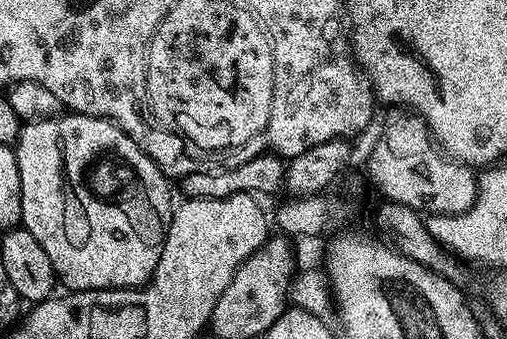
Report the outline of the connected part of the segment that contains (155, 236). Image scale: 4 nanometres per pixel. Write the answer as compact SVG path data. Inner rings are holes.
M55 114L45 118L32 120L22 125L22 133L16 141L16 155L18 158L18 169L20 170L20 194L22 195L22 223L21 227L26 228L44 246L44 254L54 267L54 275L59 281L67 285L67 289L83 292L84 290L100 290L101 288L140 288L147 284L160 262L162 247L166 241L166 229L172 215L172 203L170 204L170 183L171 181L157 168L140 150L140 146L134 139L115 124L113 120L105 116L79 116L77 114Z

